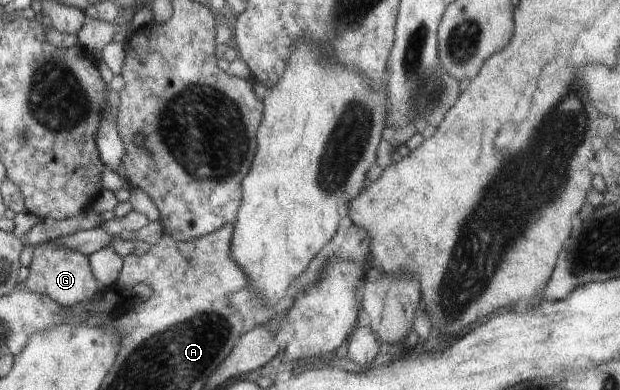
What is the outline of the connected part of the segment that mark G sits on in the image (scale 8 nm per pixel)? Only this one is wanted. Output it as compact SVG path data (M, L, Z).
M52 240L35 246L32 263L28 268L30 275L24 282L24 288L50 296L50 299L58 302L62 307L70 307L86 299L92 300L99 289L102 289L102 285L94 277L87 255L62 248Z

